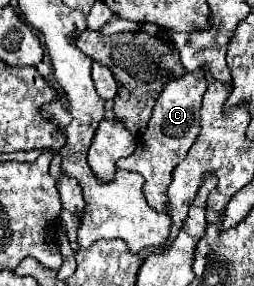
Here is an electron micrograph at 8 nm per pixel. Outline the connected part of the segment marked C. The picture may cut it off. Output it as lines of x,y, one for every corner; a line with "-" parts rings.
195,71
187,73
179,79
169,79
167,87
161,91
157,105
153,109
153,117
147,125
147,131
141,137
141,147
137,147
129,157
117,161
119,169
125,171
137,171
145,177
145,185
143,185
143,195
147,199
147,203
159,211
159,213
167,213
167,187
173,181
173,169
185,159
189,147
195,143
197,133
199,133
199,107
201,107
201,99
207,91
207,79
203,71

